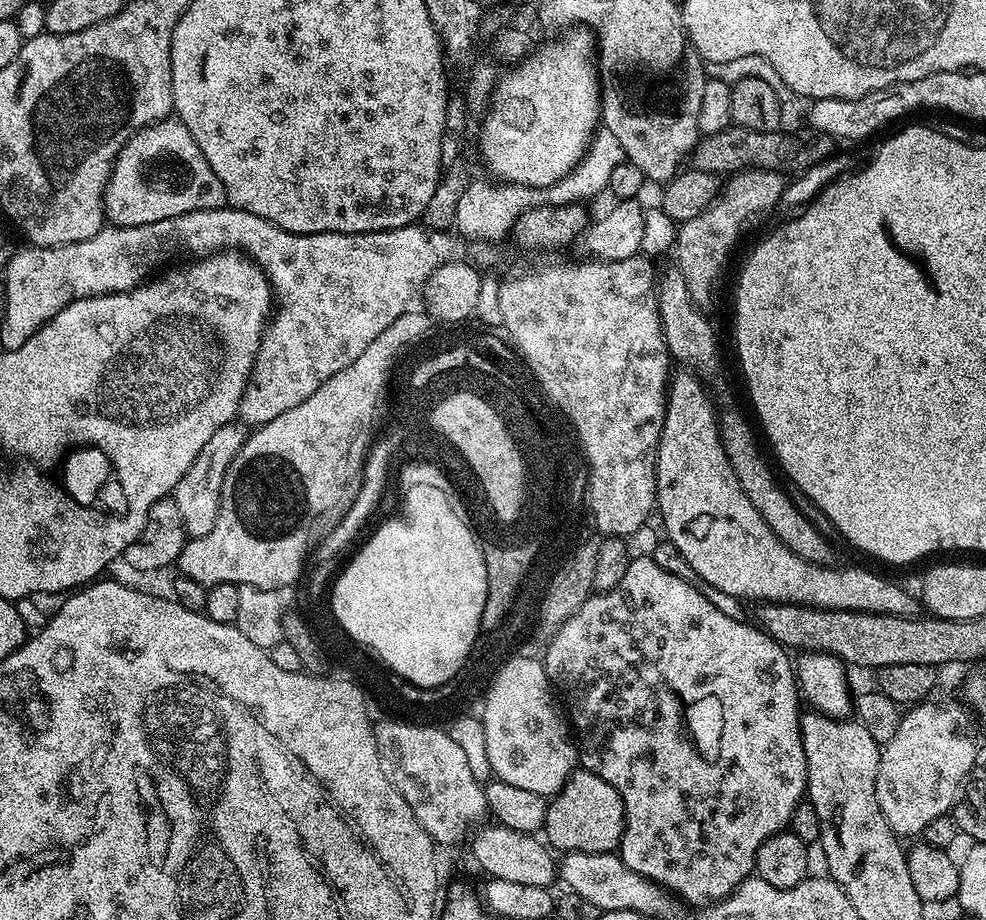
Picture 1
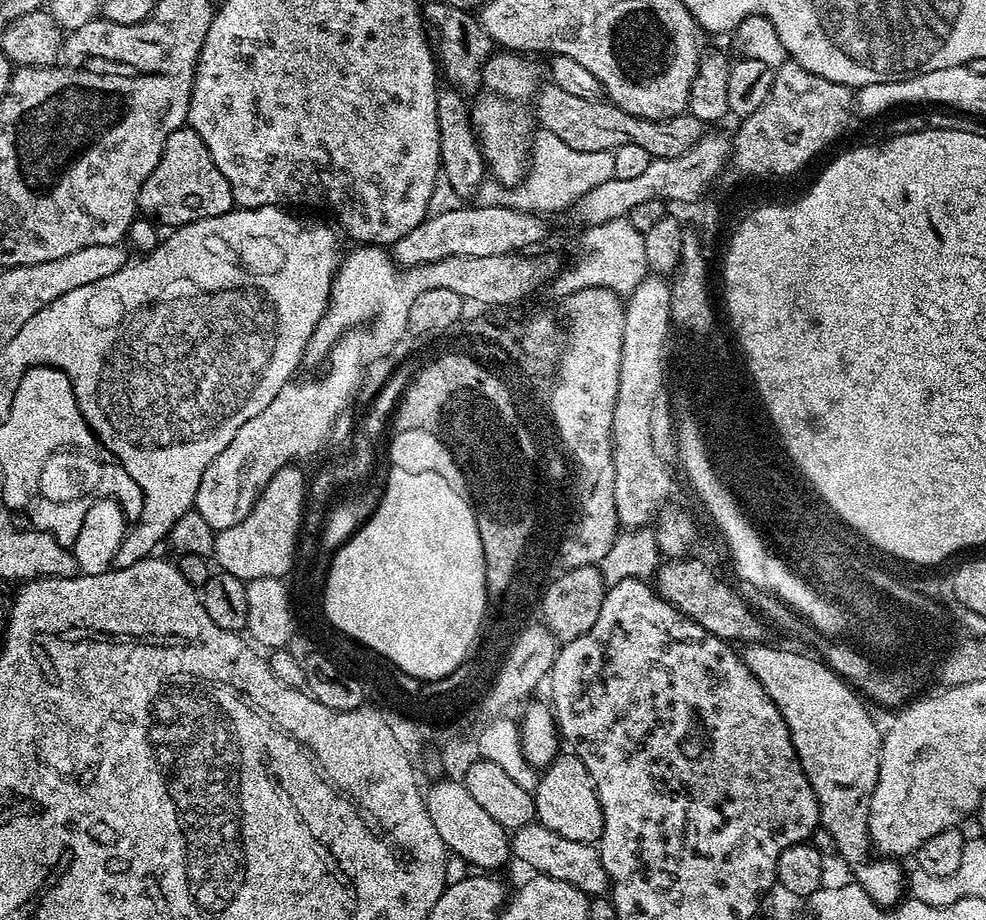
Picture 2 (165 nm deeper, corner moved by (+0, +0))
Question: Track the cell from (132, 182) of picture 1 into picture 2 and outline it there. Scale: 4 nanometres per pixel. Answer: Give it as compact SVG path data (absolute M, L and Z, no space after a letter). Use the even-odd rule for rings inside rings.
M191 126L174 130L174 134L166 138L158 166L154 166L150 178L142 182L139 211L157 225L179 226L202 218L214 218L233 211L233 208L230 182L226 182L222 170L214 166L214 158L210 158L206 142L198 138Z

